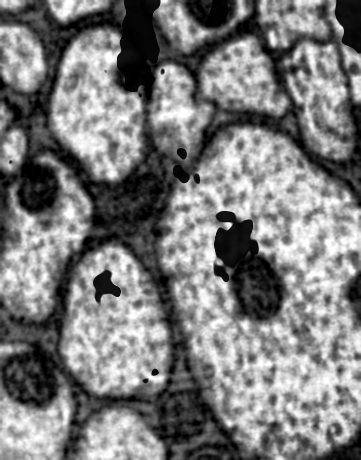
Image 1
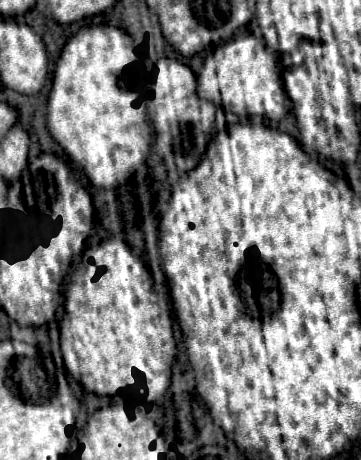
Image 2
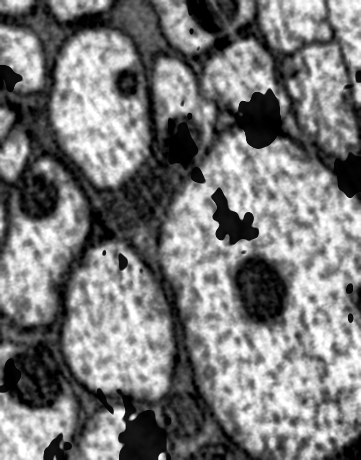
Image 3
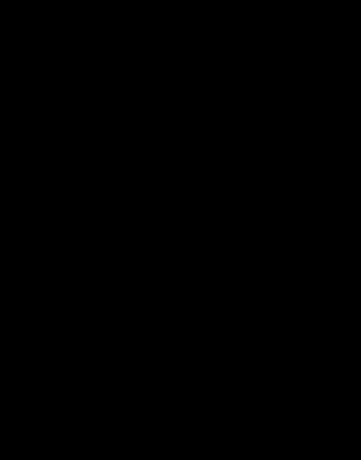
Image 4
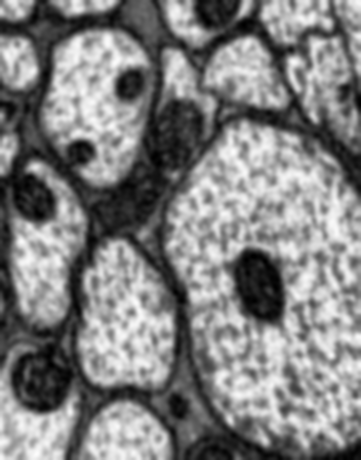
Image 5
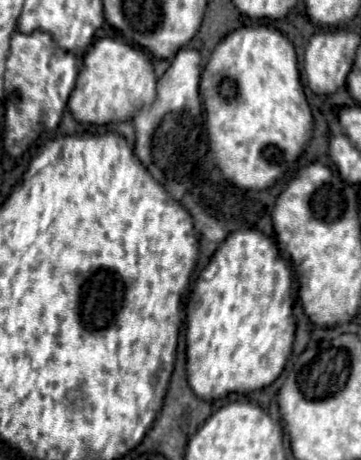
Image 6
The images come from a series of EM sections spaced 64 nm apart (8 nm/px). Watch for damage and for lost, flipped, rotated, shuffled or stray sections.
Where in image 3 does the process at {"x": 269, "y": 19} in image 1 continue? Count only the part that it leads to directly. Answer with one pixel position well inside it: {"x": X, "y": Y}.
{"x": 292, "y": 10}

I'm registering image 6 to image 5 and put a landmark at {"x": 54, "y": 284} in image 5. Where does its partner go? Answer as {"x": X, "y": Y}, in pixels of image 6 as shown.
{"x": 320, "y": 280}

